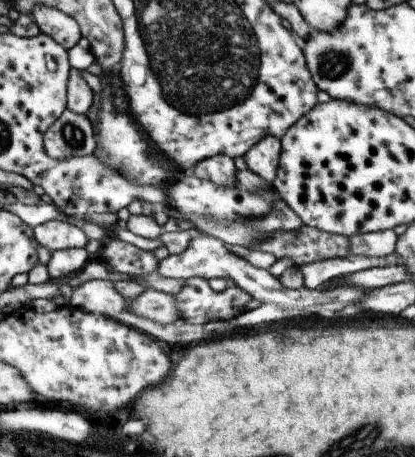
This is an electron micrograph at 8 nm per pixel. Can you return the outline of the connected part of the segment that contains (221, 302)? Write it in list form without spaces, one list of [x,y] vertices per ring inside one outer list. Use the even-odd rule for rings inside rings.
[[[190,277],[175,295],[181,320],[187,325],[204,325],[213,321],[227,321],[245,312],[252,297],[242,289],[229,285],[221,292],[213,292],[206,279]]]

